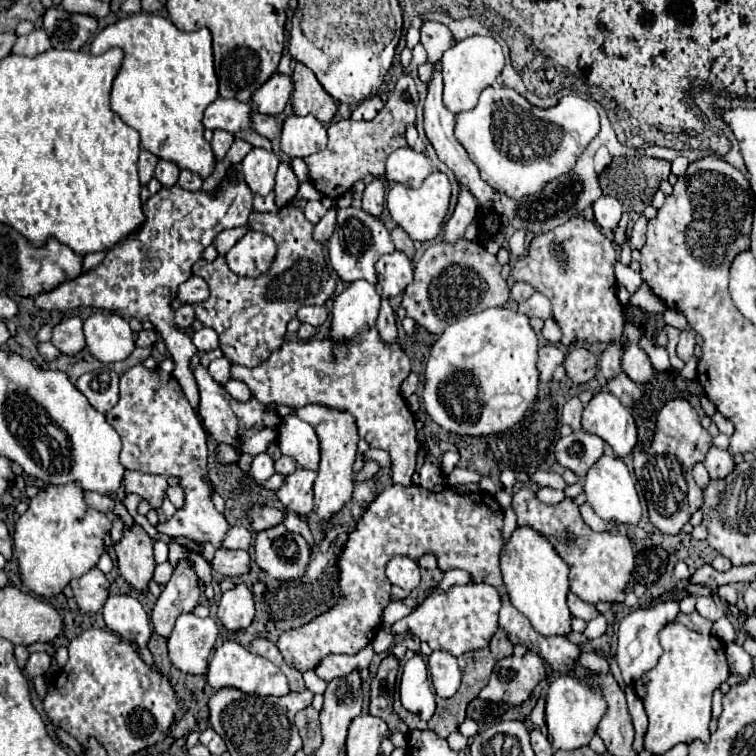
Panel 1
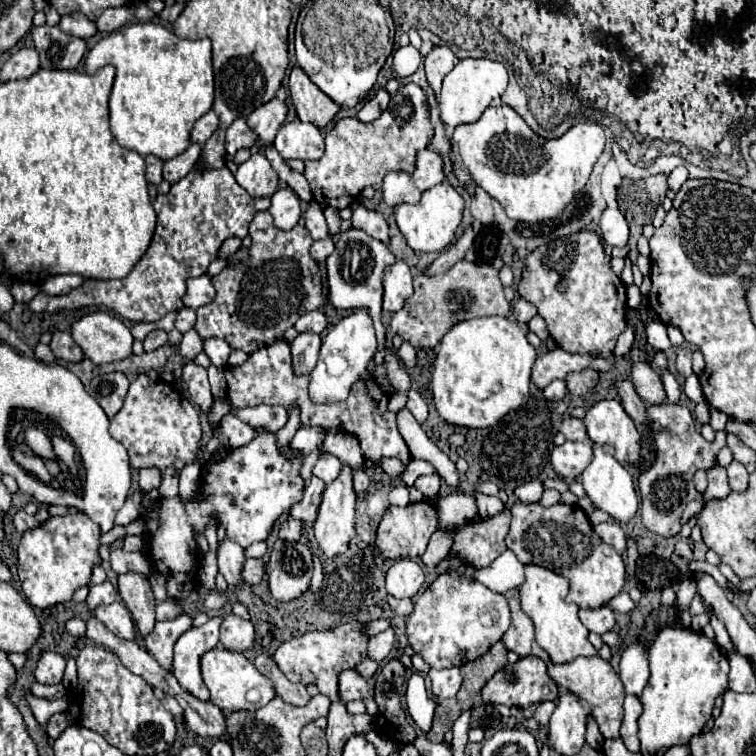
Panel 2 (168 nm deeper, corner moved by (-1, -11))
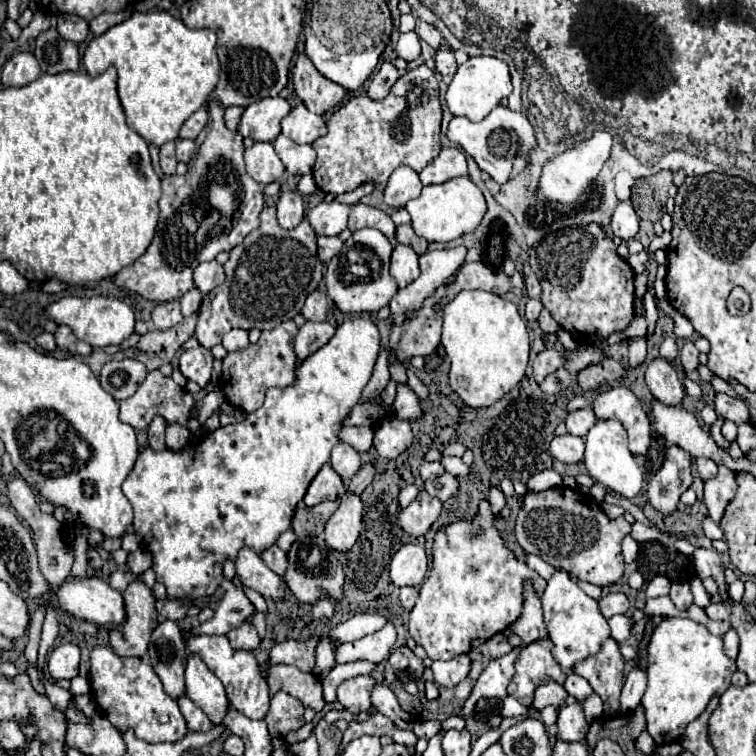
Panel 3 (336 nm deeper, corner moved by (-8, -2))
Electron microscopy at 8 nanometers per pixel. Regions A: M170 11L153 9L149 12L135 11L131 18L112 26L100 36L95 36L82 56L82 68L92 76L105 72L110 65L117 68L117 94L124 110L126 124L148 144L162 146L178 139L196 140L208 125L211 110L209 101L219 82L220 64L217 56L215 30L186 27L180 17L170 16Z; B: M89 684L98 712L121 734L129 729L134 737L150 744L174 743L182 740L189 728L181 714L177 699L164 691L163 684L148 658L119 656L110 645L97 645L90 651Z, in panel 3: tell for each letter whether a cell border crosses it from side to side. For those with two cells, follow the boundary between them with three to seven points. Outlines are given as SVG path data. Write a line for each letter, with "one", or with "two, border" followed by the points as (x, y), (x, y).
A: two, border (208, 103), (194, 111), (183, 122), (179, 127), (178, 135), (180, 138)
B: one

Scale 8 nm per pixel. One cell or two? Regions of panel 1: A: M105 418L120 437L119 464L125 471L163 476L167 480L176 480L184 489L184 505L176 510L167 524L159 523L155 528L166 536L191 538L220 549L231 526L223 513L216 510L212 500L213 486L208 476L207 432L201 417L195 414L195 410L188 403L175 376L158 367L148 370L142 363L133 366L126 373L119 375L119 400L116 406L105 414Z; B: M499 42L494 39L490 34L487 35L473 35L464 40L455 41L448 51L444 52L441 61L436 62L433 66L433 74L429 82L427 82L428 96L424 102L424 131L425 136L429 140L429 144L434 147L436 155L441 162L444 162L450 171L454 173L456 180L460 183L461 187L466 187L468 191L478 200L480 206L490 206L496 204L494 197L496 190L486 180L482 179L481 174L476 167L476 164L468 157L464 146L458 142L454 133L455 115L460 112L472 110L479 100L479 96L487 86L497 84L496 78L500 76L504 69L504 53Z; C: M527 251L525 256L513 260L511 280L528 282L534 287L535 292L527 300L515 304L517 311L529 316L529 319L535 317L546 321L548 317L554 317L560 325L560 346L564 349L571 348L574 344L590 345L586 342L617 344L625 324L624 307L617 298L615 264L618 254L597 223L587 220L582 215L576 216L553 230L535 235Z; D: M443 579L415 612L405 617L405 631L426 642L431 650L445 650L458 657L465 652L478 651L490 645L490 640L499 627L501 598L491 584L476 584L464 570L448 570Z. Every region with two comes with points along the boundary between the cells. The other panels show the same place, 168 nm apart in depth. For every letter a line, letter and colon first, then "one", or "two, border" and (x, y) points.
A: one
B: two, border (441, 61), (442, 101), (454, 115)
C: two, border (535, 291), (539, 291), (549, 300), (551, 316)
D: two, border (470, 582), (464, 585), (452, 585), (447, 590), (435, 588)

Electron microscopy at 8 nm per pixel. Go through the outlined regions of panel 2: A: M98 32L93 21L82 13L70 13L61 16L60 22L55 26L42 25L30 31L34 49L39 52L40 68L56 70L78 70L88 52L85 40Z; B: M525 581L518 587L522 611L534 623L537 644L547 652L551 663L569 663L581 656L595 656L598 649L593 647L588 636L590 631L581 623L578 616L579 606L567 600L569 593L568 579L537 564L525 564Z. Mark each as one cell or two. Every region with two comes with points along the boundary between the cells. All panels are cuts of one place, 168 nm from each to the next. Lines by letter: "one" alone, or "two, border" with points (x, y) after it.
A: two, border (58, 25), (68, 34), (84, 40)
B: one

